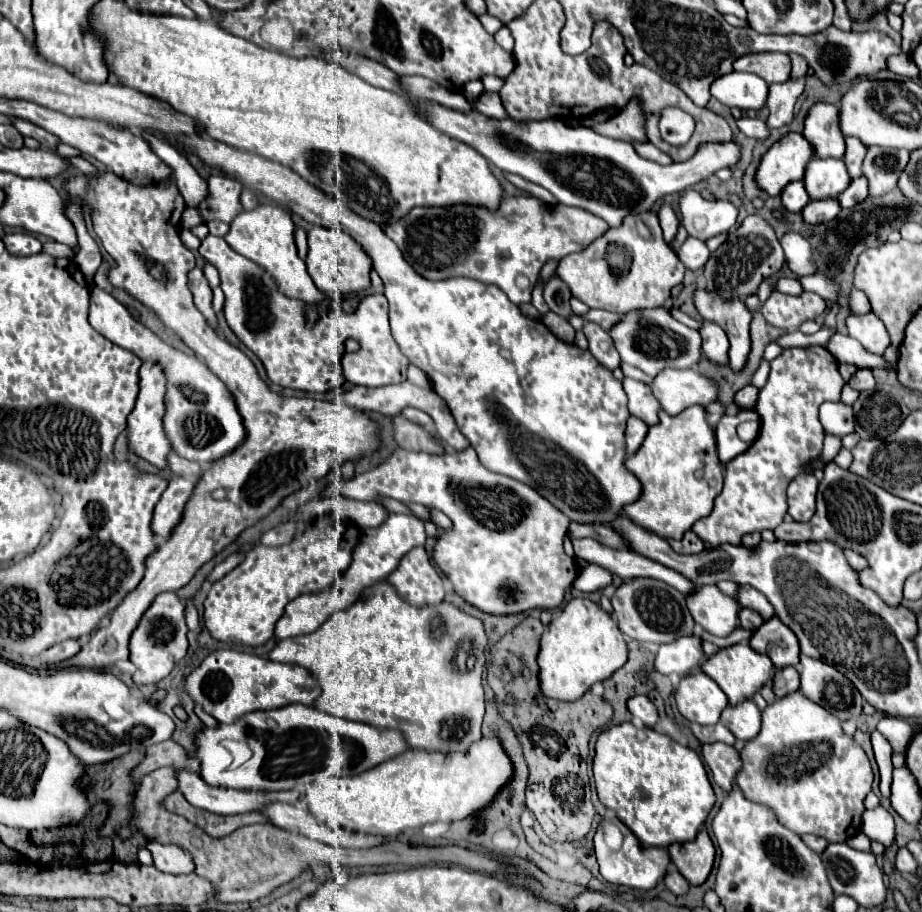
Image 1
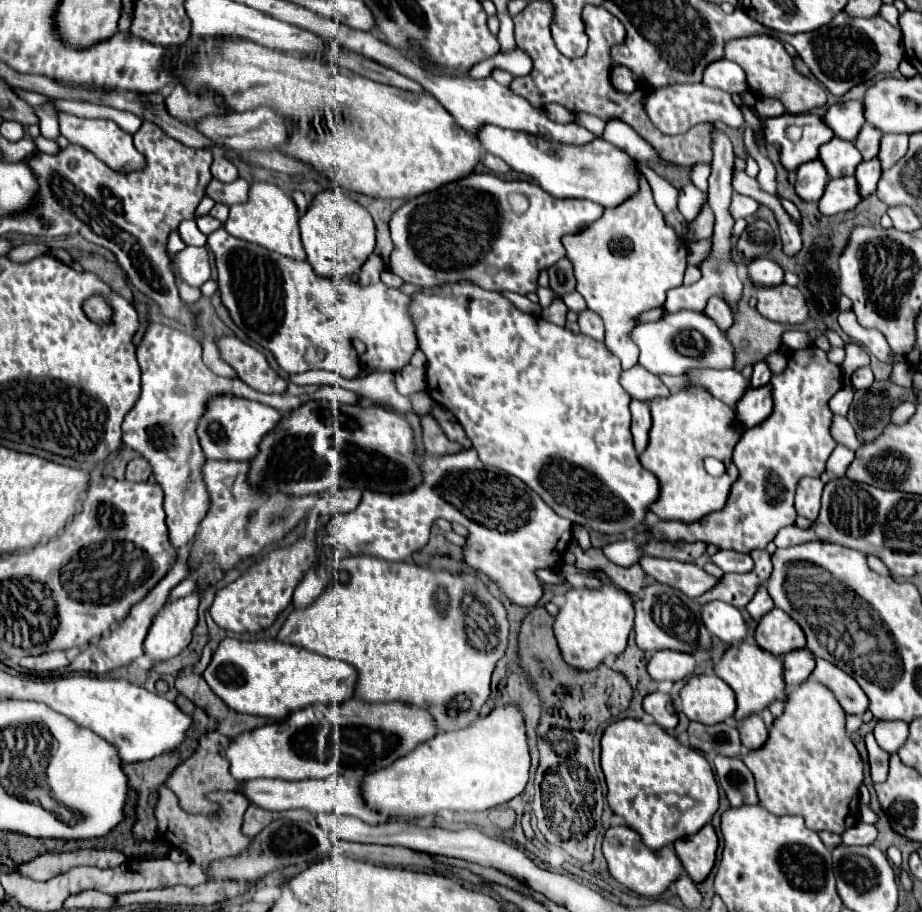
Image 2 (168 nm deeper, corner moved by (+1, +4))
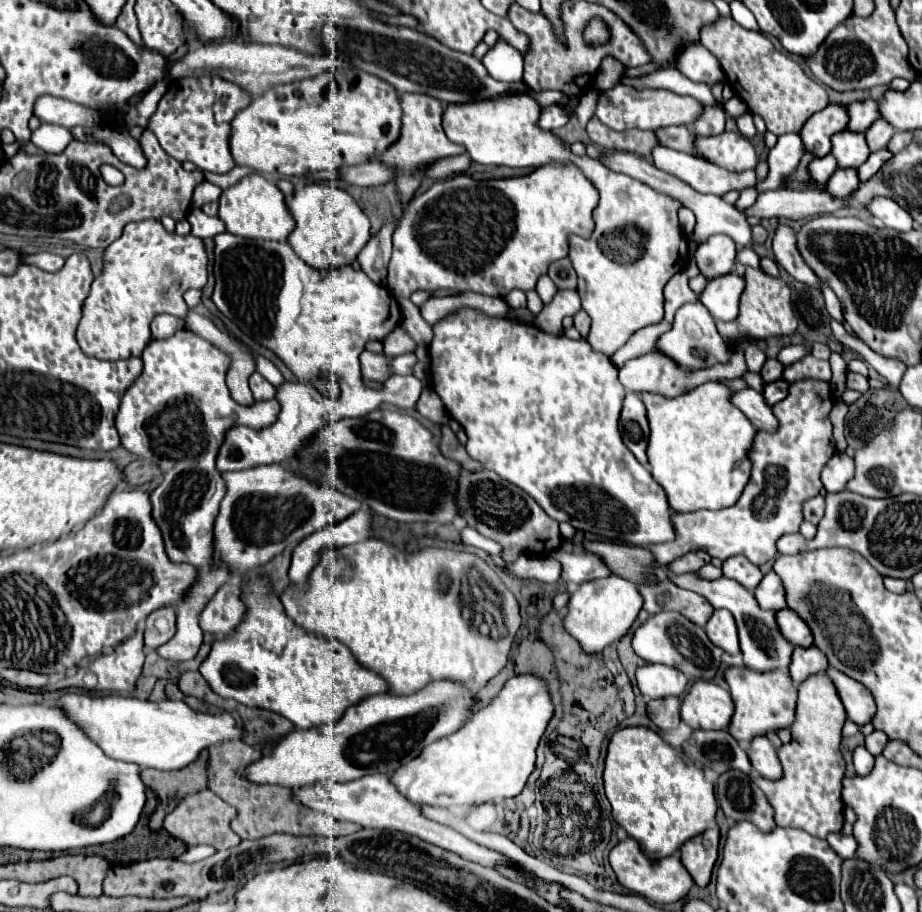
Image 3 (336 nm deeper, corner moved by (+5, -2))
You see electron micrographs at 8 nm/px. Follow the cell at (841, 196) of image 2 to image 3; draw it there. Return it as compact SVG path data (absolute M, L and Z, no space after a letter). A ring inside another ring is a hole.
M837 169L827 181L827 191L833 197L851 197L857 185L857 169Z

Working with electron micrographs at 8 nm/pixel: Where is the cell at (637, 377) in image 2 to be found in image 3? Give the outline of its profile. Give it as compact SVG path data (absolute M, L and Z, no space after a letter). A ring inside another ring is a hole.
M653 349L651 353L643 355L643 357L635 357L631 361L625 363L623 369L619 369L619 381L623 383L625 389L631 389L635 393L643 393L643 391L651 391L651 393L661 393L665 397L677 397L677 395L685 395L691 389L695 389L697 385L707 381L721 381L722 379L741 378L747 372L744 353L742 351L734 351L730 361L723 364L698 371L691 369L683 369L679 367L671 357L659 353L657 349Z

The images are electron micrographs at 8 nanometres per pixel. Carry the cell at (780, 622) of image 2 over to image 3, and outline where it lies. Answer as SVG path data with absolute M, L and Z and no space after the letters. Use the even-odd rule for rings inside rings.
M781 609L777 613L779 613L779 629L783 629L783 635L793 645L813 645L813 633L809 625L793 609Z

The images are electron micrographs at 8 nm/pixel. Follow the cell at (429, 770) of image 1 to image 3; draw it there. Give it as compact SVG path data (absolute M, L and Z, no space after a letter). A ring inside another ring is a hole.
M531 673L515 675L505 683L501 693L489 705L475 711L473 717L459 731L427 745L419 757L399 767L393 773L391 781L395 783L399 793L403 793L415 805L421 805L421 803L439 805L439 807L453 807L453 805L467 805L467 803L479 805L479 803L493 801L497 797L515 797L521 793L527 777L535 769L535 759L537 759L535 751L553 713L555 713L555 705L551 701L547 683L541 677Z

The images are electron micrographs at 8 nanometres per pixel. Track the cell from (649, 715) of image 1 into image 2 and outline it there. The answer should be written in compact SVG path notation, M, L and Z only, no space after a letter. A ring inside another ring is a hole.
M649 693L643 699L643 711L649 713L657 725L663 729L673 729L677 725L677 711L671 703L671 697L667 693Z

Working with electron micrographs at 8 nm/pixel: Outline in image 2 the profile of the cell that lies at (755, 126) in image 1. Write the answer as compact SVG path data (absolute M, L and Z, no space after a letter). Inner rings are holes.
M703 83L699 85L675 85L675 87L659 87L653 89L651 95L645 99L645 111L651 119L651 123L663 131L665 135L683 135L687 133L691 127L711 121L711 123L725 123L729 127L743 127L745 119L743 119L743 111L731 101L731 95L717 91L713 87L707 87Z

